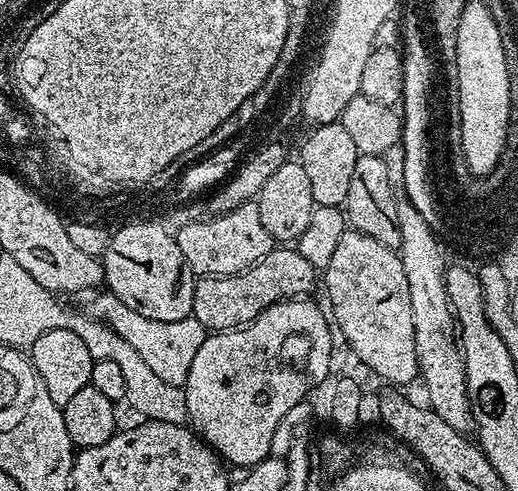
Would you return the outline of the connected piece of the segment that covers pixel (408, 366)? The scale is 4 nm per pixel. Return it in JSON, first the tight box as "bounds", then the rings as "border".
{"bounds":[323,230,418,385],"border":[[[346,230],[333,252],[329,266],[323,271],[323,287],[329,290],[329,303],[333,306],[331,319],[336,330],[349,342],[351,350],[365,367],[370,367],[389,385],[409,383],[418,378],[415,353],[415,325],[411,325],[411,293],[407,289],[407,273],[403,273],[400,254],[394,248],[375,241],[359,231]]]}

